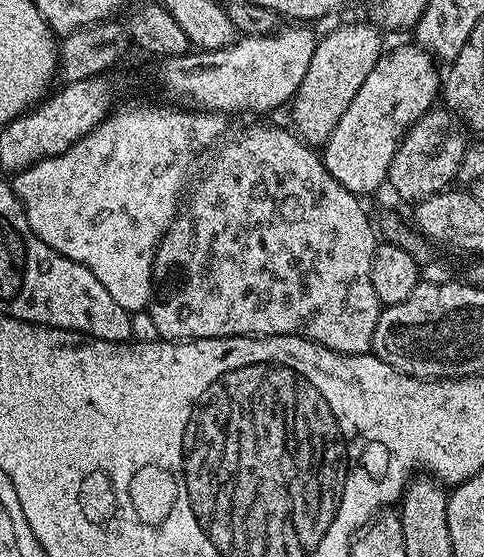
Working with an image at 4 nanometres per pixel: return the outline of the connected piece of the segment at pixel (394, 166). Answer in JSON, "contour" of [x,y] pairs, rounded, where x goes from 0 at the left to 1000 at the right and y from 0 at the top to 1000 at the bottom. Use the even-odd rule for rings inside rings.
{"contour":[[[890,196],[855,219],[855,226],[833,241],[822,273],[802,296],[798,329],[847,368],[924,341],[940,327],[946,291],[959,282],[967,262],[965,237],[952,221],[919,196]],[[907,197],[907,199],[905,199]],[[932,327],[932,329],[930,329]]]}

